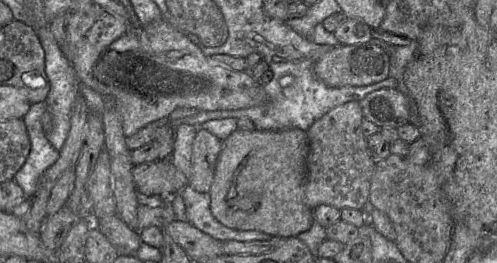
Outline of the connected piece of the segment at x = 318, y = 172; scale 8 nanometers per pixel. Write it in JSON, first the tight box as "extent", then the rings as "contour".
{"extent":[305,101,376,211],"contour":[[[359,101],[339,105],[313,123],[307,131],[310,150],[307,157],[305,204],[312,210],[322,204],[339,210],[368,211],[371,180],[376,162],[370,155],[362,132],[364,116]]]}

